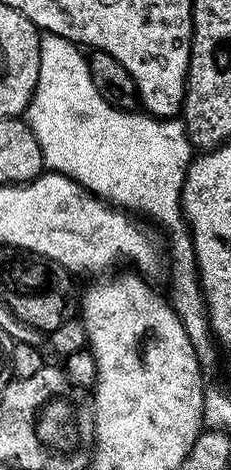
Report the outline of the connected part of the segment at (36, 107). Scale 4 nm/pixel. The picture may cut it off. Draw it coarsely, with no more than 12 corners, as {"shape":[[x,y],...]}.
{"shape":[[40,38],[24,112],[51,172],[166,234],[168,302],[214,363],[181,118],[113,107]]}

